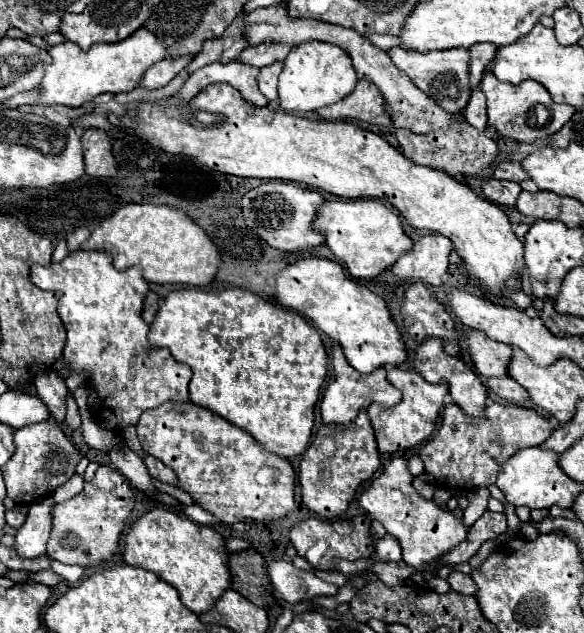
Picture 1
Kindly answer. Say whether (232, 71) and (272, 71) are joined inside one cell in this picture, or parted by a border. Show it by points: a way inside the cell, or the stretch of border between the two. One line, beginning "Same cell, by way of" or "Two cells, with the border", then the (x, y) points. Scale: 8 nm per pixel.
Two cells, with the border (260, 69), (258, 79), (259, 90), (260, 93), (263, 94), (263, 96), (267, 98), (267, 100), (269, 100), (269, 102), (272, 105)

